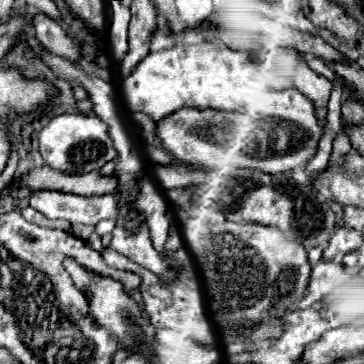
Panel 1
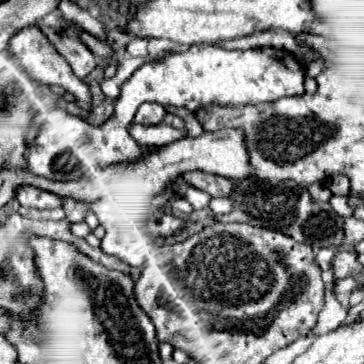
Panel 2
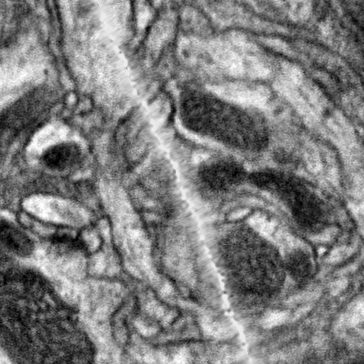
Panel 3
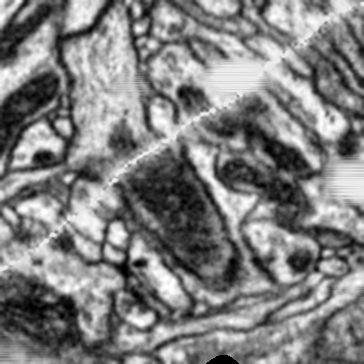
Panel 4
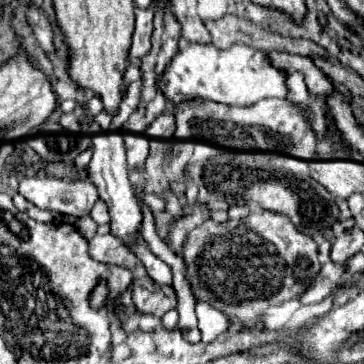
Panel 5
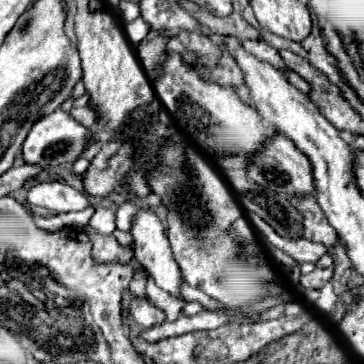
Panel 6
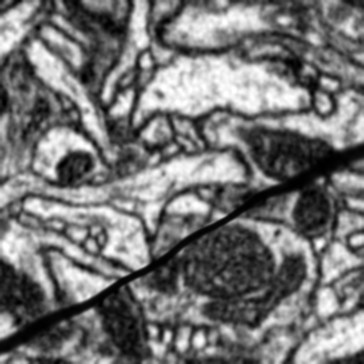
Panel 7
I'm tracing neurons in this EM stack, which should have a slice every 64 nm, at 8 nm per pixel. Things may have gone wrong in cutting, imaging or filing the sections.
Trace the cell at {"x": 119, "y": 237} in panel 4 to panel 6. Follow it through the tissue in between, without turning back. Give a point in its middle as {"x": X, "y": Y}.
{"x": 124, "y": 211}

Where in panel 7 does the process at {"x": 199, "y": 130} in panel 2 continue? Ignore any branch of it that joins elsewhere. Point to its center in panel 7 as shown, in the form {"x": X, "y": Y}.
{"x": 185, "y": 127}

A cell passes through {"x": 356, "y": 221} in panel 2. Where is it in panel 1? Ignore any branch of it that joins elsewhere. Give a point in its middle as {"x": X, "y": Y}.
{"x": 346, "y": 239}

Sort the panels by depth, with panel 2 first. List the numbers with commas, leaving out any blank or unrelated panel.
2, 7, 1, 5, 3, 6, 4

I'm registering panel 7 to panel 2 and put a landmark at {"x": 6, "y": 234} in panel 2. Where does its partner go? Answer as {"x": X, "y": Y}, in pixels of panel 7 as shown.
{"x": 7, "y": 237}

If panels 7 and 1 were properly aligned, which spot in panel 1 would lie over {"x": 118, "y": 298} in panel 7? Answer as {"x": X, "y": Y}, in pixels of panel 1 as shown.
{"x": 133, "y": 309}

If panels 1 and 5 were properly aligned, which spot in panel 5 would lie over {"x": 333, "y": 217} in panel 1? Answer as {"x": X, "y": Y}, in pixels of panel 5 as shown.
{"x": 340, "y": 211}

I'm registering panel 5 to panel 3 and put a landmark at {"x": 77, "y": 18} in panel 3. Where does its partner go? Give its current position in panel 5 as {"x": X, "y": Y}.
{"x": 74, "y": 25}

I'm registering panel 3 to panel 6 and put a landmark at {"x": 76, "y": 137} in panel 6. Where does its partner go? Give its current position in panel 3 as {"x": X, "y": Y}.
{"x": 73, "y": 146}

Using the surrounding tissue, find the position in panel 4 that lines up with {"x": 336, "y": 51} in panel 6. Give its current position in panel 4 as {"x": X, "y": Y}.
{"x": 353, "y": 38}

